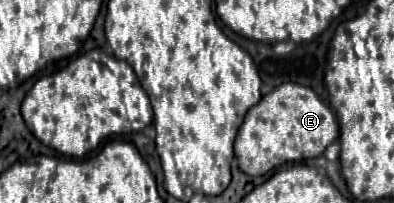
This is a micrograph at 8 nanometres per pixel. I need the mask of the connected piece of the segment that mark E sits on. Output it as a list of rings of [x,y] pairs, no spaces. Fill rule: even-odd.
[[[284,83],[272,93],[264,95],[258,105],[254,105],[244,123],[238,129],[234,143],[234,153],[238,167],[246,175],[266,175],[268,171],[302,159],[320,157],[328,145],[332,145],[340,135],[336,115],[318,99],[318,95],[304,85]]]

